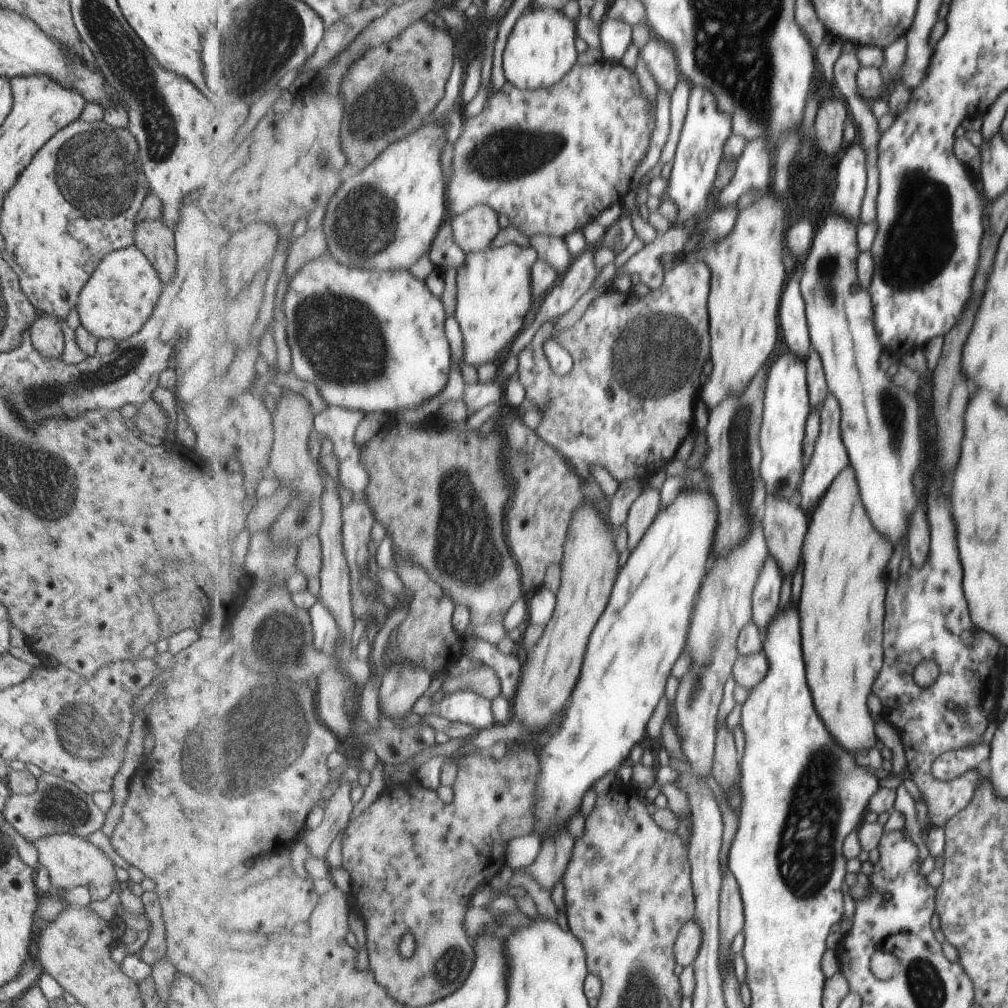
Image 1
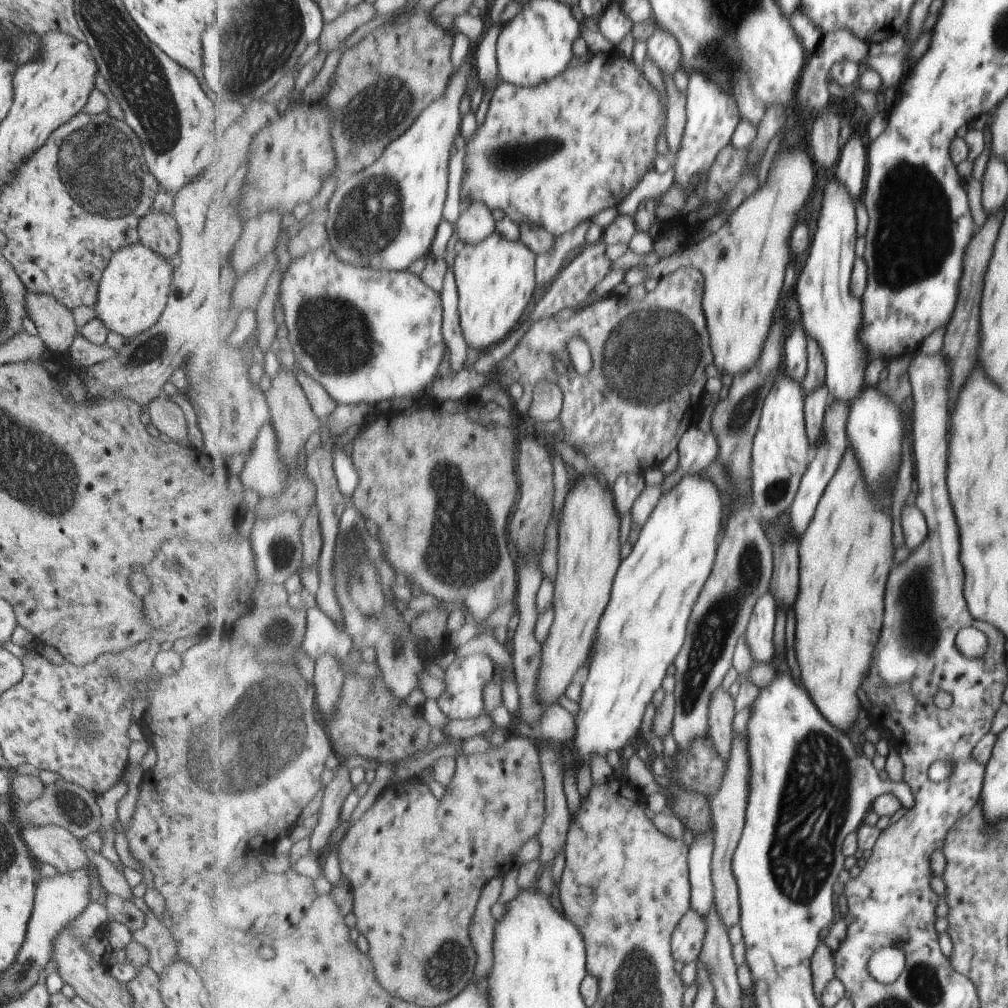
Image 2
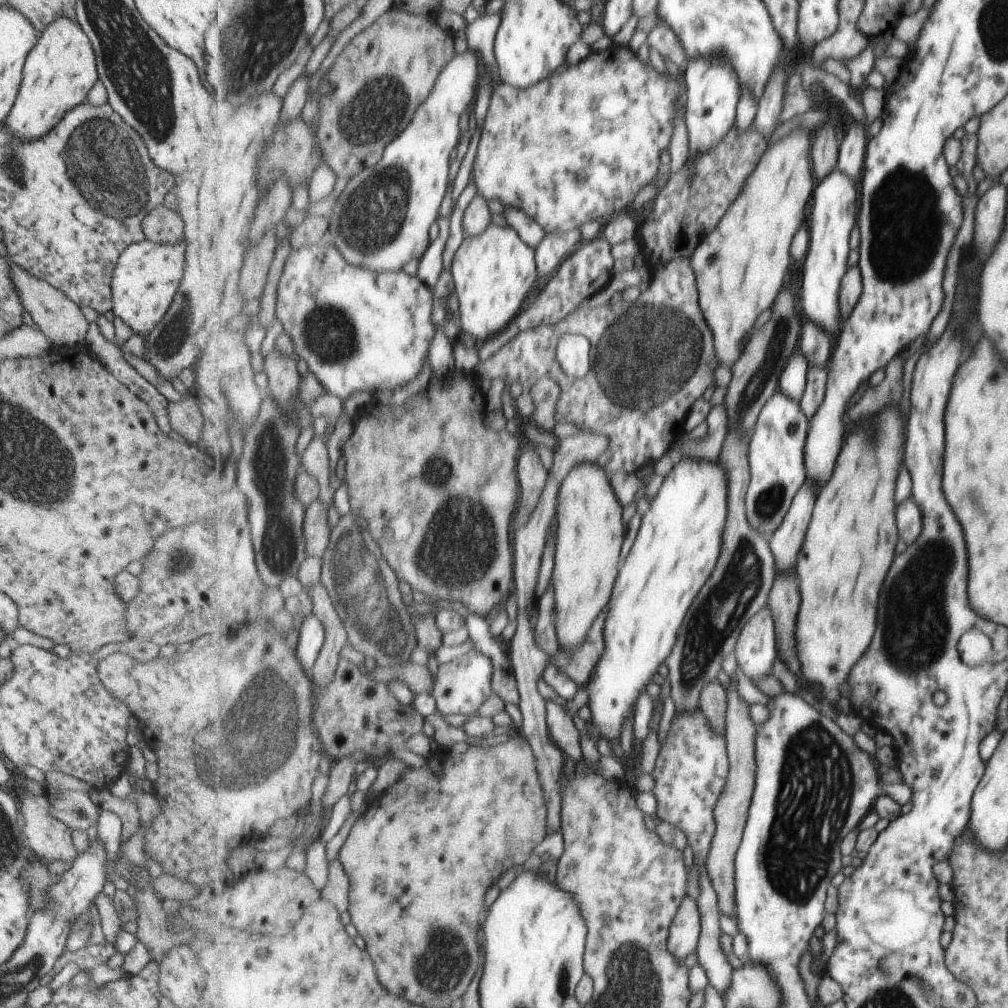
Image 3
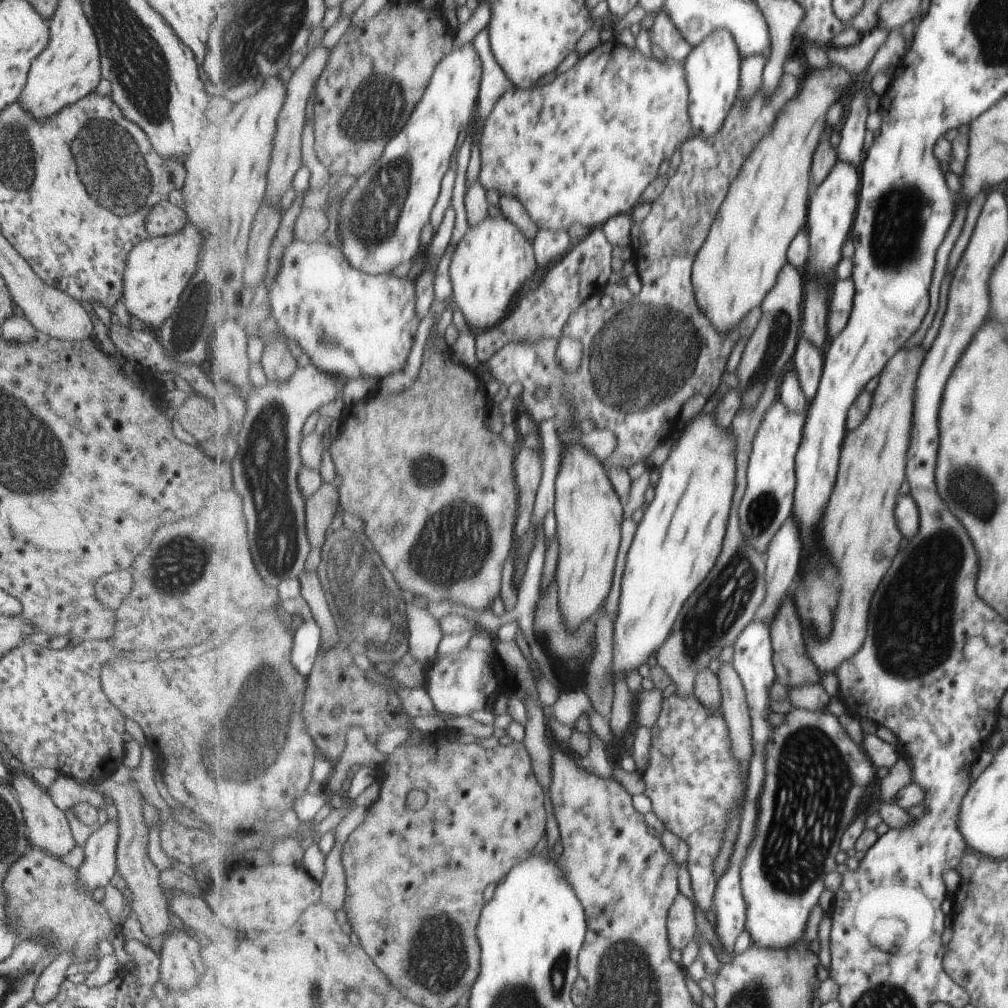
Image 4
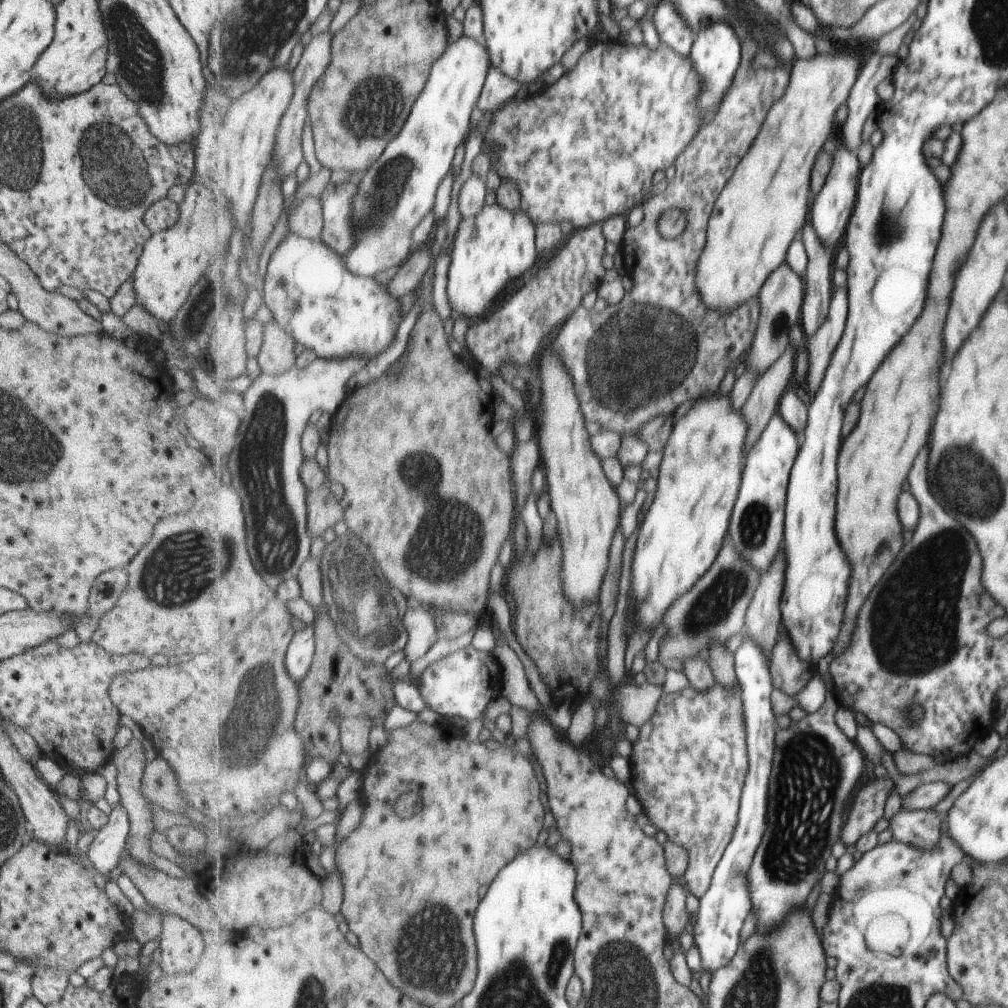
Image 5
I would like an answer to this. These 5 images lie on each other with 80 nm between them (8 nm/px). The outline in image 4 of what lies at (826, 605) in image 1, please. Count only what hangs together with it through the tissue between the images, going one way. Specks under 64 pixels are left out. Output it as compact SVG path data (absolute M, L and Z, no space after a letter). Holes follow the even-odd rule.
M921 346L897 350L893 362L889 362L889 366L885 366L879 374L867 420L844 440L838 481L829 501L829 514L824 513L823 522L818 527L819 544L825 542L825 546L829 546L829 554L845 566L845 594L841 594L837 628L834 626L827 641L819 641L815 637L807 642L808 653L820 672L836 674L838 666L855 656L864 645L871 600L901 542L901 534L893 520L893 504L905 478L903 472L911 430L913 384L923 358L925 350Z

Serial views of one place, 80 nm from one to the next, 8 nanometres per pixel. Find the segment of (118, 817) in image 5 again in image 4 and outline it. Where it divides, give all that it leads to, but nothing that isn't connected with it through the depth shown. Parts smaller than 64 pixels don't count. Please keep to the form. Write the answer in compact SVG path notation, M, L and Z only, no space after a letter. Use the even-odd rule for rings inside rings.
M108 820L102 826L94 828L83 846L83 863L78 870L78 887L93 891L97 886L104 887L116 872L116 844L118 841L118 822Z

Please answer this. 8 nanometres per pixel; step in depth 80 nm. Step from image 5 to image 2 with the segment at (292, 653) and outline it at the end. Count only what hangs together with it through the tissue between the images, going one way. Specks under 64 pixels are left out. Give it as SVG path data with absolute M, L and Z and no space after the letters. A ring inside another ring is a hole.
M315 606L307 610L306 631L301 648L313 660L327 653L345 660L347 654L351 654L353 650L353 642L330 615Z

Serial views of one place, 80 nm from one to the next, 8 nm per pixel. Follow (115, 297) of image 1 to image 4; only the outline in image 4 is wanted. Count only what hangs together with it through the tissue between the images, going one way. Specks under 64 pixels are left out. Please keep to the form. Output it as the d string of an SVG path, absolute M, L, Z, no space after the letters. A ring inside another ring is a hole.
M185 220L185 226L175 234L147 236L138 242L126 256L122 278L121 299L128 315L141 320L155 332L176 308L183 288L197 268L199 252L201 234L189 220Z

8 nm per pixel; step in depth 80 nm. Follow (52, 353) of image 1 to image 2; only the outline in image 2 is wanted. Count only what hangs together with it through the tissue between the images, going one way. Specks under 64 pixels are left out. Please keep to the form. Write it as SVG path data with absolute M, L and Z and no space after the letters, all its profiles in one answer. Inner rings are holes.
M27 290L24 292L24 305L26 306L27 316L33 321L37 329L37 335L45 343L47 350L49 349L53 353L67 351L71 346L74 335L79 333L75 323L73 323L71 311L53 295Z

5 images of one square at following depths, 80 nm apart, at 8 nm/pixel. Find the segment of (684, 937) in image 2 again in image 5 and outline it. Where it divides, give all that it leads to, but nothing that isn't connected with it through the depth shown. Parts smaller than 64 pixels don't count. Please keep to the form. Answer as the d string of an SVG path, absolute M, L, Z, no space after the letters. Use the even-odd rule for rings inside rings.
M678 883L671 885L667 896L667 904L664 906L664 921L668 932L675 939L685 930L689 912L687 912L687 888Z

